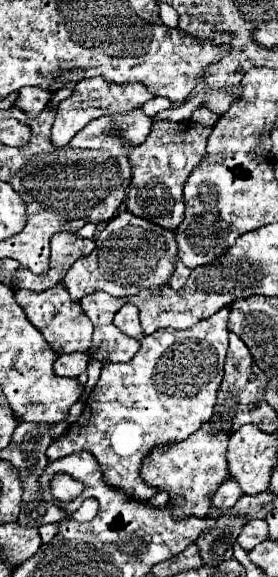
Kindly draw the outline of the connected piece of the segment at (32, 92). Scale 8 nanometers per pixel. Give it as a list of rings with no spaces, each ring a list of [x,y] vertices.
[[[22,87],[22,91],[18,91],[18,93],[20,93],[20,97],[16,101],[16,107],[24,109],[30,115],[38,115],[52,97],[50,91],[42,91],[40,87]]]

